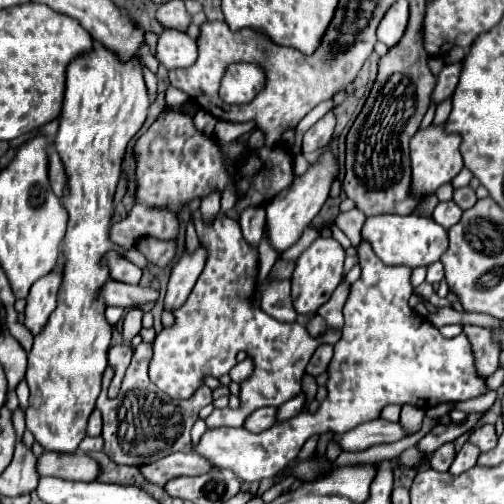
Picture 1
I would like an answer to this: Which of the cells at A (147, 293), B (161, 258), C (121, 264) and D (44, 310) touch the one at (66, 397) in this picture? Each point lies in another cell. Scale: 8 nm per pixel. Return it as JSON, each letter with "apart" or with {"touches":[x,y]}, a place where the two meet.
{"A":{"touches":[101,295]},"B":{"touches":[143,254]},"C":{"touches":[122,257]},"D":{"touches":[56,301]}}

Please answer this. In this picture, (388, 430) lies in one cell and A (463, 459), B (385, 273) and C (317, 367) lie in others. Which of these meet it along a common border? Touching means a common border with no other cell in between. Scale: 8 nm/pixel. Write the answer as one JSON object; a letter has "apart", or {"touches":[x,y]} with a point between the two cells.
{"A":"apart","B":{"touches":[357,426]},"C":"apart"}

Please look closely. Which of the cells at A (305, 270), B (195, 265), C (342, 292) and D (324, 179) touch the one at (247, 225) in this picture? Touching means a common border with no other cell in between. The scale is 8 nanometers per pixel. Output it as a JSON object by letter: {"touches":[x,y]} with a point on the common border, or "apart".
{"A":"apart","B":"apart","C":{"touches":[243,235]},"D":{"touches":[265,214]}}

